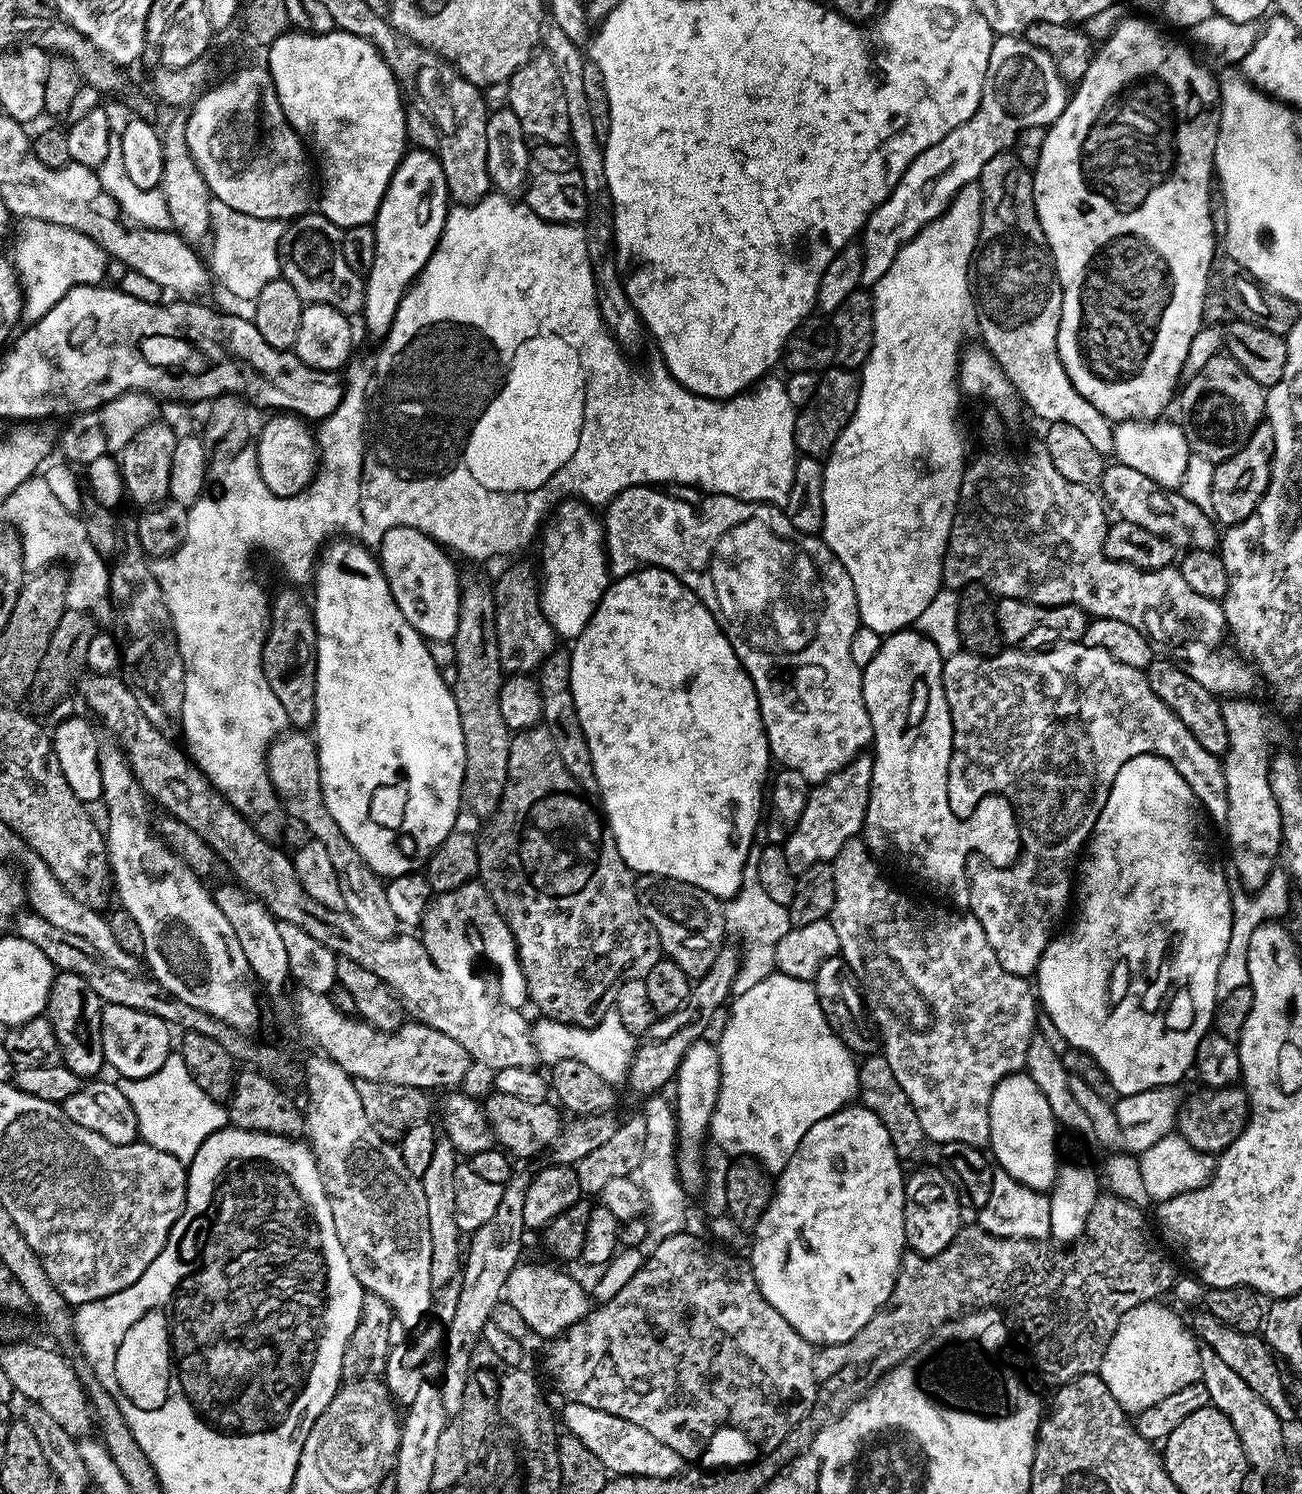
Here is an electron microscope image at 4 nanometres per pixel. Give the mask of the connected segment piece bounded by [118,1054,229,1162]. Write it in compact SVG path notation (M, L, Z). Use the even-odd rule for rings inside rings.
M169 1054L154 1074L141 1080L121 1079L118 1087L134 1110L139 1139L185 1162L191 1162L210 1134L229 1123L225 1105L211 1100L198 1088L179 1054Z

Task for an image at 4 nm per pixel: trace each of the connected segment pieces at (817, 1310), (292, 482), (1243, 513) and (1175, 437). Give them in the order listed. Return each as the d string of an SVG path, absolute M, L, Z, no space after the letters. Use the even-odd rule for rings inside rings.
M849 1106L822 1118L822 1122L814 1122L814 1126L806 1130L802 1142L798 1142L798 1150L794 1150L790 1162L778 1173L772 1200L766 1206L760 1221L756 1223L754 1235L751 1237L753 1240L750 1267L758 1282L758 1290L762 1290L762 1298L766 1298L766 1302L770 1302L770 1306L774 1306L774 1310L778 1310L778 1314L782 1314L782 1318L786 1318L786 1322L790 1322L790 1326L794 1326L794 1330L798 1330L798 1334L813 1346L848 1344L854 1338L854 1334L858 1334L858 1330L862 1330L862 1326L866 1326L866 1322L874 1318L874 1314L888 1301L894 1290L896 1276L900 1273L900 1257L906 1251L904 1243L906 1172L900 1167L902 1167L902 1161L890 1142L890 1134L886 1134L886 1126L878 1122L878 1118L869 1108Z
M292 413L271 415L257 436L254 451L262 480L269 486L270 492L278 497L292 497L304 492L312 484L319 468L319 448L315 435L301 417Z
M1266 422L1260 423L1230 458L1214 467L1214 486L1210 490L1211 515L1220 526L1231 526L1250 518L1258 506L1270 480L1274 458L1274 430Z
M1119 421L1112 431L1115 448L1113 457L1117 463L1141 471L1151 481L1158 482L1164 488L1176 490L1185 477L1192 451L1180 426L1173 421L1166 421Z

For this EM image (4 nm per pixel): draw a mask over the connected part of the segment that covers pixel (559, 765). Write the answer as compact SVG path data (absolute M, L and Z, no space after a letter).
M542 726L527 728L524 732L517 732L509 742L509 766L506 774L506 786L502 792L501 802L496 812L487 821L484 833L479 833L477 839L477 856L480 863L478 880L490 894L494 906L502 914L502 918L508 923L508 929L516 943L516 956L524 971L524 977L528 983L528 998L541 1017L551 1017L560 1023L573 1024L575 1027L594 1027L602 1019L605 1009L599 1007L604 1000L604 995L611 993L613 989L627 980L642 980L650 970L662 958L660 939L650 926L646 914L642 914L642 906L636 897L636 876L633 869L626 866L622 854L618 854L616 840L612 837L611 830L598 811L597 805L591 804L583 788L566 770L558 749L554 747L554 738L550 738L550 730Z

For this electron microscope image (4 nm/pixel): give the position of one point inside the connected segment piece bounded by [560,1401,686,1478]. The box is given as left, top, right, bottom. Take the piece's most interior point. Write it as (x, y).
(624, 1448)

